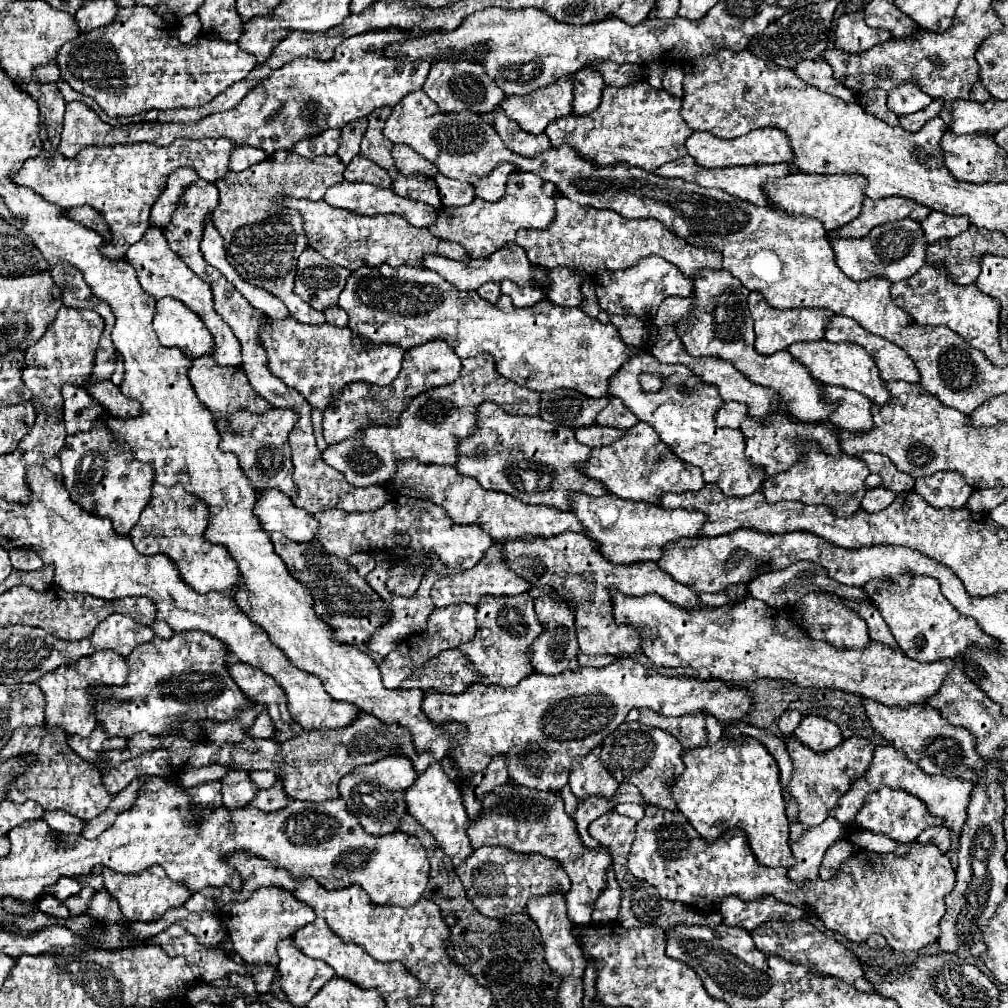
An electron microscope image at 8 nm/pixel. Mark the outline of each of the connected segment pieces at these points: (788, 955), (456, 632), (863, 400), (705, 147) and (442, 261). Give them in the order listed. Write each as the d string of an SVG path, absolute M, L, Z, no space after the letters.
M794 920L794 922L786 922L786 924L766 922L766 924L758 926L756 930L752 930L752 938L762 952L778 954L778 956L786 958L788 962L806 966L810 972L834 976L834 978L840 978L840 980L852 984L860 992L870 992L870 984L864 978L864 970L858 962L858 956L852 950L848 950L846 946L842 946L840 942L836 942L834 938L820 932L816 926L812 926L806 920L798 920L798 922Z
M454 604L450 608L436 608L430 616L428 616L428 628L426 632L414 634L406 640L402 640L402 644L398 644L398 648L394 648L382 662L380 662L380 674L382 674L382 682L386 688L398 688L410 674L414 668L422 666L424 662L428 662L430 658L438 656L444 650L456 648L468 640L472 640L476 634L476 608L468 606L468 604Z
M822 384L822 390L822 394L826 394L826 400L830 400L830 404L836 404L836 410L830 414L830 422L834 426L850 432L868 432L872 428L870 400L866 396L860 396L854 390L826 384Z
M758 128L748 132L742 138L734 140L720 140L712 136L710 132L692 132L692 136L686 140L688 154L700 164L702 168L726 168L726 166L760 166L760 164L776 164L776 162L792 162L792 150L790 140L784 136L778 128Z
M508 244L506 248L500 248L498 252L486 256L486 258L478 258L478 260L470 260L468 264L466 262L456 262L456 260L450 260L450 258L444 258L444 256L438 256L438 254L426 254L424 260L422 260L422 266L432 270L432 272L438 272L444 280L448 280L450 284L454 284L458 290L478 290L484 282L502 282L502 280L512 280L516 284L528 284L528 282L534 282L532 278L532 270L534 266L530 264L526 252L522 246L518 244Z

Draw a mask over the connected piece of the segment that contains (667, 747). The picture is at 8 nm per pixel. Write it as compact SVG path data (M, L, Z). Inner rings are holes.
M624 722L610 736L606 736L606 740L600 746L600 758L604 766L614 774L614 778L618 782L634 784L640 790L646 804L658 806L662 810L676 810L670 790L674 786L674 780L684 772L682 752L684 748L682 744L678 744L678 740L674 740L674 736L660 728L642 726L638 722Z

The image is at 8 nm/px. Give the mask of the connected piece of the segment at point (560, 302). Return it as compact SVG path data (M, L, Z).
M570 268L550 270L550 288L546 292L548 300L556 306L582 306L582 272Z

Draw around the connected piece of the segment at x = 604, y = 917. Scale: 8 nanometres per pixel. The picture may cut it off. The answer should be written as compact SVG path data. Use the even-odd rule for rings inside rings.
M608 868L608 888L600 894L602 898L596 902L594 906L594 914L592 914L592 924L598 922L614 922L618 916L618 908L620 908L620 886L614 880L612 868Z

